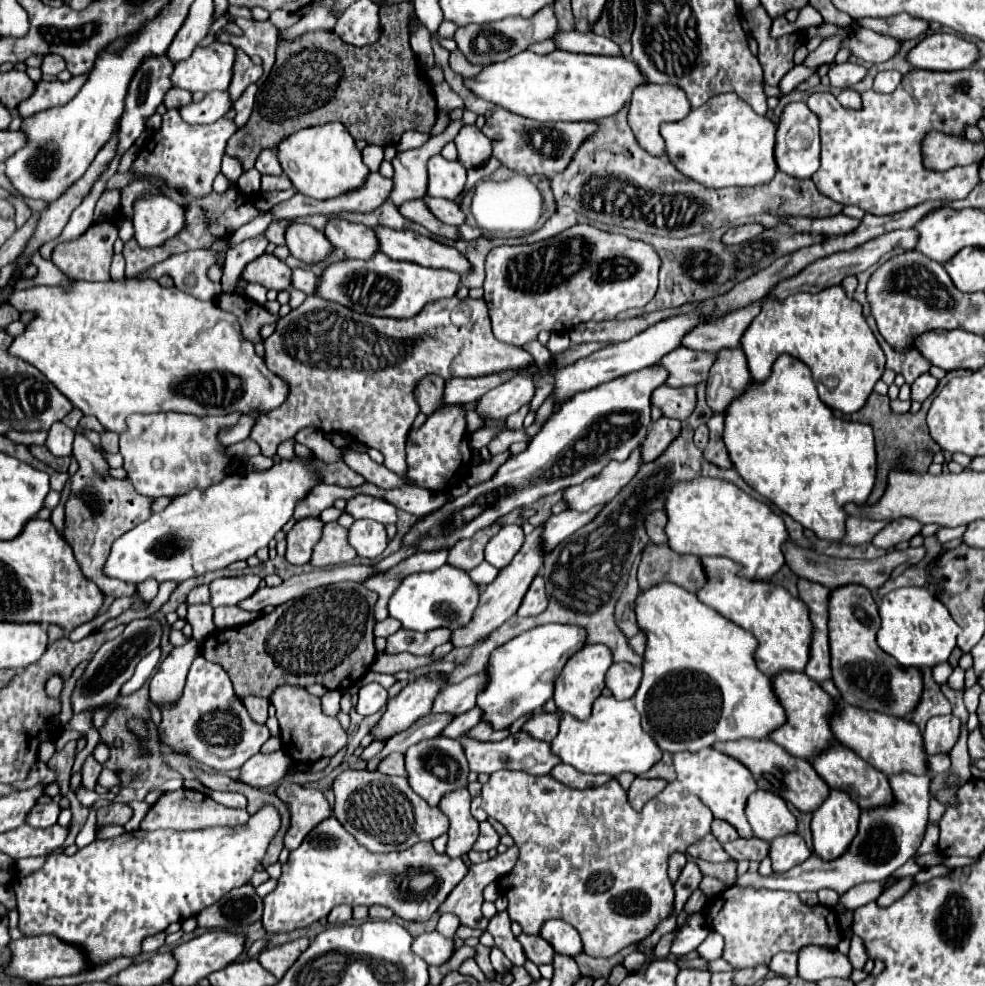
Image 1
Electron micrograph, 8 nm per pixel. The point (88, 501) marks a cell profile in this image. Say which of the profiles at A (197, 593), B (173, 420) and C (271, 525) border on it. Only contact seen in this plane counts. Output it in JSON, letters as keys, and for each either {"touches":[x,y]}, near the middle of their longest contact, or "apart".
{"A":"apart","B":{"touches":[138,491]},"C":{"touches":[110,550]}}

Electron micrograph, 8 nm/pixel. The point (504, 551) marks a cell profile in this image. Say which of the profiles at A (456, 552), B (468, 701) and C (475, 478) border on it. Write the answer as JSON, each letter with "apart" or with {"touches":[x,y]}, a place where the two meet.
{"A":{"touches":[488,542]},"B":"apart","C":"apart"}

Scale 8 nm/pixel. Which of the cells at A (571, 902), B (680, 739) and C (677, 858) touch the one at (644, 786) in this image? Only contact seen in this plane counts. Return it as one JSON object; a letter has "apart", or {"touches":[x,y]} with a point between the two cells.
{"A":{"touches":[646,802]},"B":"apart","C":"apart"}

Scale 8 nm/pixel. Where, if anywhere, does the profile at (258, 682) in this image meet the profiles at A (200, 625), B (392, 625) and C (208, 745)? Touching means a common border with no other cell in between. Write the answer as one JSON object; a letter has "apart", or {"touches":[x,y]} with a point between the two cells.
{"A":{"touches":[208,635]},"B":{"touches":[373,630]},"C":{"touches":[229,676]}}

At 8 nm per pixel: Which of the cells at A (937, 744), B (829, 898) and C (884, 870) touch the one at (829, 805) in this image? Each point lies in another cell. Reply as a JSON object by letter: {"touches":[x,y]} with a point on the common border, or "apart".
{"A":"apart","B":"apart","C":{"touches":[846,848]}}

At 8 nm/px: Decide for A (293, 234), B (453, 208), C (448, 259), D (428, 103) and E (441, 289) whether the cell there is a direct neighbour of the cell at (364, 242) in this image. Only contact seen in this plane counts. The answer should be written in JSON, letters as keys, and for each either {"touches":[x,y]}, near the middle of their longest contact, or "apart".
{"A":{"touches":[327,239]},"B":"apart","C":{"touches":[376,239]},"D":"apart","E":{"touches":[360,258]}}

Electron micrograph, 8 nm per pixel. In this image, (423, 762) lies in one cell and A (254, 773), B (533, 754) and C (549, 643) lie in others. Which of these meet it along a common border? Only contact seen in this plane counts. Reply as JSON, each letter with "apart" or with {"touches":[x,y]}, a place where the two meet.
{"A":"apart","B":{"touches":[464,753]},"C":{"touches":[448,737]}}

